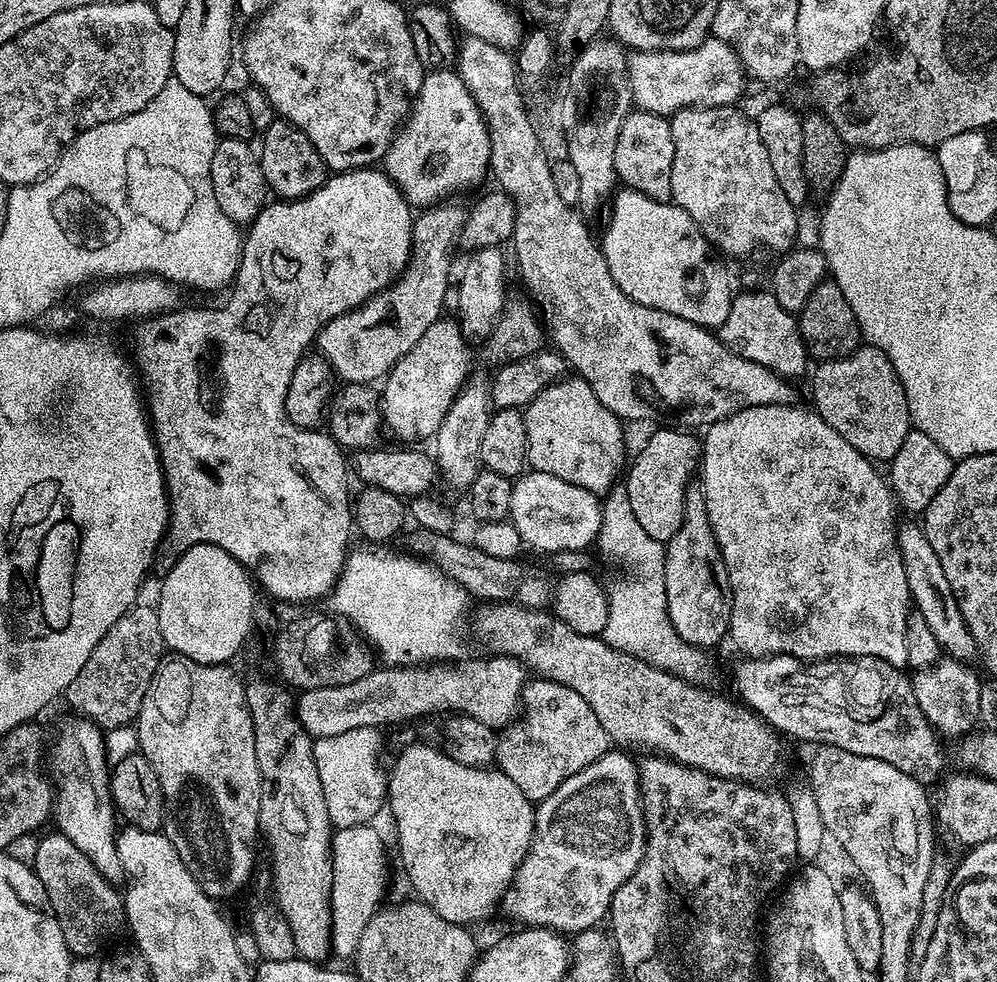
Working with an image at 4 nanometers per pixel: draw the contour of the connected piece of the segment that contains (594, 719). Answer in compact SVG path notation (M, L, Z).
M536 678L533 681L533 684L531 681L524 690L522 697L522 715L499 733L496 742L496 758L494 762L499 768L499 771L504 772L506 778L510 778L510 782L514 782L514 786L518 786L518 790L522 790L522 794L526 794L528 800L539 802L550 798L550 794L554 794L554 790L558 790L558 786L562 786L562 782L566 782L566 778L578 774L578 770L586 770L586 766L590 766L590 762L598 762L598 758L602 758L605 752L609 751L610 741L606 730L602 730L602 722L598 722L598 717L594 715L594 710L584 707L582 694L574 694L574 690L570 690L570 686L562 686L553 680Z

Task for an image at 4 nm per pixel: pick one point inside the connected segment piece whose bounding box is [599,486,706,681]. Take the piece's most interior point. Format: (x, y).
(643, 628)

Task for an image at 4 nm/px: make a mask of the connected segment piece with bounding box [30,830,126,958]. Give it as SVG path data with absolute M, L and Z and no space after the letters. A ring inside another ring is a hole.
M52 830L49 836L42 837L36 844L36 853L33 854L32 860L30 859L30 867L50 898L50 906L58 918L58 926L62 926L62 938L66 938L66 946L73 957L95 957L100 954L96 952L102 951L119 934L120 928L122 932L126 917L121 889L116 889L117 885L107 880L96 869L94 862L90 862L90 858L78 846L74 846L74 842L70 842L70 838L66 838L58 830Z

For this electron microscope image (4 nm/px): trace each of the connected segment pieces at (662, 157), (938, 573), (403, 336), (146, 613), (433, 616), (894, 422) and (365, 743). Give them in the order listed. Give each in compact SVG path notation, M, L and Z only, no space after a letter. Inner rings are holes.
M643 110L629 111L622 122L622 130L618 130L618 142L614 146L614 170L616 179L625 188L633 188L635 192L646 194L646 198L654 198L665 202L671 201L670 169L674 166L674 134L667 116L659 116Z
M903 523L897 529L896 545L902 554L909 599L915 611L924 618L941 651L953 660L972 661L971 659L976 658L978 654L976 643L962 618L961 611L958 610L958 604L938 560L938 554L931 549L930 540L924 535L923 529L917 523L916 525Z
M449 198L441 203L433 204L423 209L412 223L412 250L414 255L412 259L408 261L408 267L405 268L400 279L397 280L395 284L391 284L388 288L384 289L384 291L380 292L377 296L372 296L365 304L360 304L354 310L350 310L338 318L334 318L329 324L321 328L320 335L317 336L314 341L315 347L318 349L319 355L324 357L325 362L332 367L333 373L335 373L343 383L375 385L377 382L383 381L390 369L398 362L398 358L402 358L402 354L414 350L414 345L418 343L418 338L422 338L422 334L426 334L426 330L430 330L430 326L434 326L434 322L441 319L443 312L440 311L443 310L444 299L448 296L448 251L450 251L455 244L458 244L458 241L463 237L464 227L468 221L468 213L469 209L467 207L463 208L463 206L456 201L456 198Z
M133 606L114 622L114 626L110 626L110 630L106 630L106 638L94 646L94 654L90 654L86 666L78 670L78 678L70 682L66 693L66 701L76 711L73 713L91 720L101 730L120 728L135 721L146 690L166 656L155 607L140 607Z
M364 546L368 548L353 547L348 553L347 560L344 561L344 569L340 572L340 581L336 583L336 589L332 592L330 603L333 604L335 615L345 616L356 629L360 632L361 636L368 641L373 653L377 657L380 656L384 659L383 663L388 666L427 666L433 662L456 662L461 659L460 655L464 652L464 623L469 623L470 612L468 616L468 603L470 597L468 592L460 587L455 580L449 580L445 576L441 568L436 567L431 560L421 558L419 555L411 554L407 556L404 552L387 552L387 547L380 546Z
M871 346L855 348L848 356L837 360L821 360L811 369L812 376L812 400L816 403L815 415L820 416L831 426L854 450L858 450L863 456L873 462L890 462L894 454L898 454L898 446L906 442L906 434L912 428L912 419L908 413L906 394L902 390L902 382L890 366L890 358L882 354L882 350Z
M358 727L330 738L317 737L313 741L312 753L318 766L319 781L322 782L326 798L327 813L333 827L344 828L371 823L374 816L385 807L387 801L387 773L380 762L382 750L381 731L372 727Z

